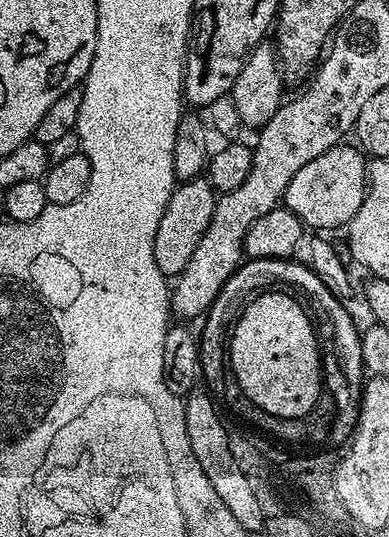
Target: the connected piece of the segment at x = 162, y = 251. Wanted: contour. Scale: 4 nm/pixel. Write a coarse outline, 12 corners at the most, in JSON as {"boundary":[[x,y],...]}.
{"boundary":[[206,179],[172,191],[153,241],[164,277],[185,271],[213,219]]}

